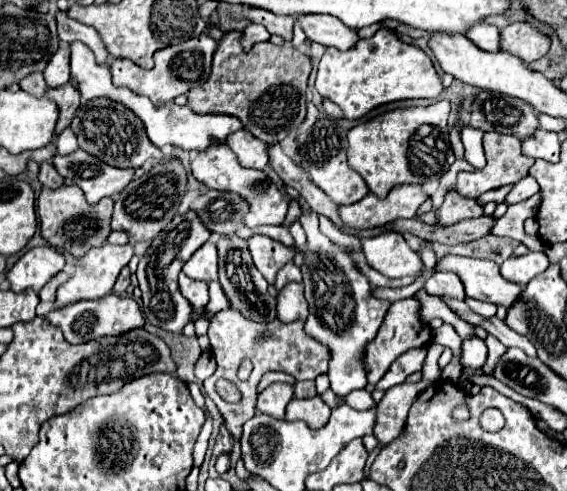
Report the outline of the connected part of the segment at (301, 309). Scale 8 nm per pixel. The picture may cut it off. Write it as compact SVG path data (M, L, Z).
M291 282L277 296L277 318L281 322L305 322L309 316L309 304L303 296L303 284Z

